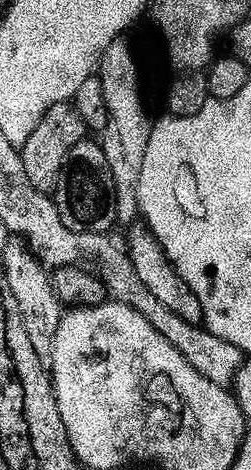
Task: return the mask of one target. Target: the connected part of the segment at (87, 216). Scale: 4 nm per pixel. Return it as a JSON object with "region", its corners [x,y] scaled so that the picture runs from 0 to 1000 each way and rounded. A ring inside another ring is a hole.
{"region":[[[331,294],[271,319],[271,336],[239,362],[207,402],[207,423],[239,455],[239,472],[271,489],[307,494],[418,494],[462,477],[462,421],[446,362],[414,332],[402,304]]]}

